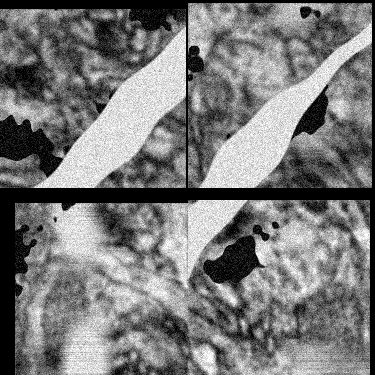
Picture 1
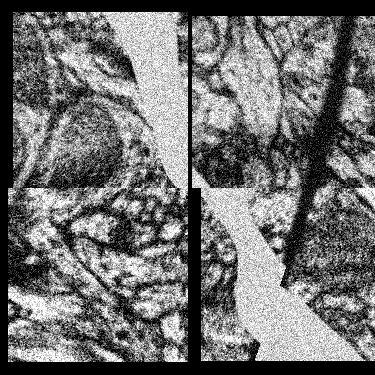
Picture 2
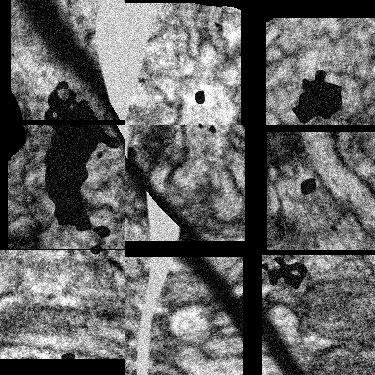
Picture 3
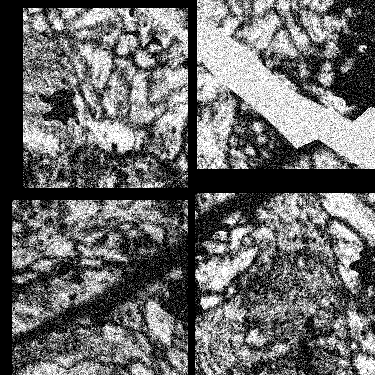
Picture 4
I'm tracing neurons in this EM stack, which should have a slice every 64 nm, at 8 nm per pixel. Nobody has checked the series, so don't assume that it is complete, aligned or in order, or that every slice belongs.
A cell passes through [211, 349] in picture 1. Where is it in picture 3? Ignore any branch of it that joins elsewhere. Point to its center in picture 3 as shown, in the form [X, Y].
[187, 322]

